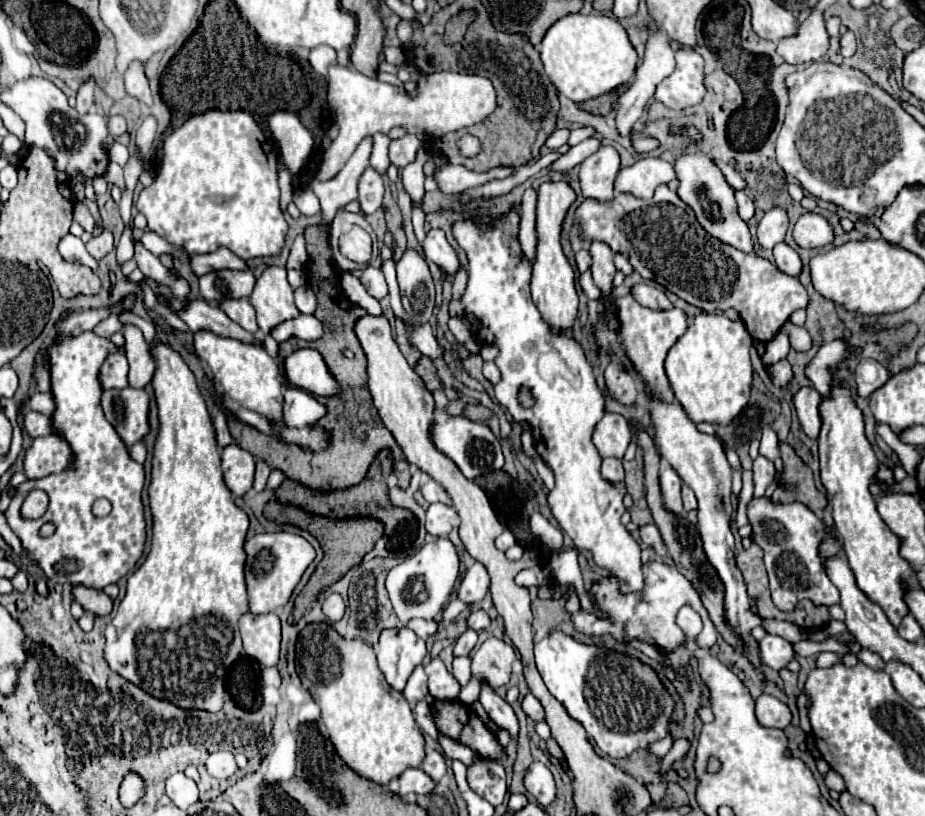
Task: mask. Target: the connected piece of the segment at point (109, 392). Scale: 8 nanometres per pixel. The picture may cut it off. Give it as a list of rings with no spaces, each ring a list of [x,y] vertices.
[[[104,389],[102,409],[126,447],[138,443],[148,431],[150,397],[144,389]]]

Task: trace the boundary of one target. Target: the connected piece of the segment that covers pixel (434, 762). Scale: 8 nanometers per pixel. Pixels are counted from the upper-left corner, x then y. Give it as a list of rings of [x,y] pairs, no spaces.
[[[426,751],[426,759],[424,759],[424,763],[420,765],[434,781],[440,781],[444,775],[446,775],[446,763],[444,763],[444,757],[442,757],[442,753],[438,753],[438,751]]]

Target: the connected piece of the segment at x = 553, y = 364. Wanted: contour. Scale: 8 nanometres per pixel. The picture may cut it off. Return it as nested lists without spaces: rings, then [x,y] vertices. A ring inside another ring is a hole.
[[[514,207],[502,217],[492,217],[488,213],[484,215],[466,215],[460,221],[454,221],[452,225],[454,239],[468,255],[468,283],[464,295],[456,301],[452,299],[448,305],[450,317],[466,317],[474,315],[478,319],[478,329],[474,333],[474,339],[478,345],[496,345],[500,353],[496,355],[494,363],[502,373],[502,381],[496,385],[496,399],[500,405],[504,405],[510,415],[516,421],[528,421],[532,425],[534,435],[534,447],[538,455],[550,465],[556,477],[556,487],[548,493],[548,505],[552,509],[552,515],[560,523],[560,527],[568,533],[568,537],[574,541],[574,547],[578,551],[592,551],[596,565],[606,567],[612,575],[620,579],[620,591],[642,591],[642,561],[640,561],[640,547],[634,541],[634,537],[628,533],[628,529],[620,523],[622,513],[626,511],[622,499],[626,495],[624,483],[606,483],[602,479],[602,473],[598,471],[602,457],[598,455],[598,449],[592,443],[592,433],[596,423],[604,417],[604,395],[596,385],[596,379],[592,375],[592,367],[588,365],[584,351],[580,343],[570,337],[566,331],[552,333],[550,325],[542,319],[540,311],[536,309],[532,297],[530,297],[530,277],[526,277],[522,271],[522,251],[518,249],[518,227],[520,227],[520,215]],[[526,387],[532,391],[536,403],[532,409],[522,409],[516,399],[516,389]]]

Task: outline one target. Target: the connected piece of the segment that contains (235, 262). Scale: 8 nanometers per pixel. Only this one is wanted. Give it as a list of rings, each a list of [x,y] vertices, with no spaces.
[[[220,247],[218,251],[212,253],[202,253],[202,255],[190,255],[190,267],[194,275],[206,275],[210,271],[220,271],[220,269],[246,269],[248,265],[244,259],[236,257],[230,249]]]

